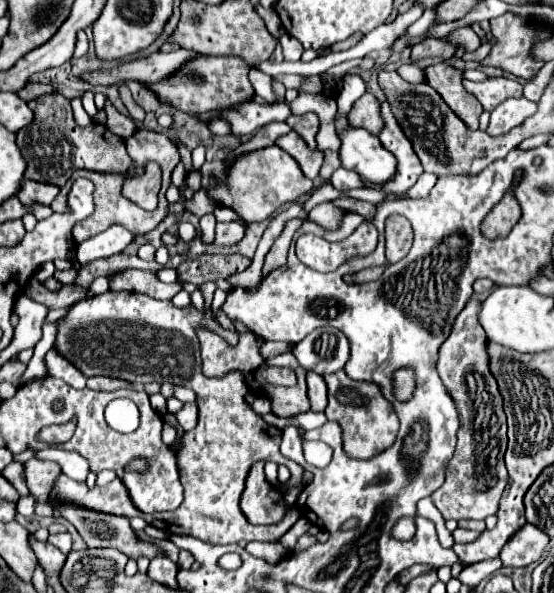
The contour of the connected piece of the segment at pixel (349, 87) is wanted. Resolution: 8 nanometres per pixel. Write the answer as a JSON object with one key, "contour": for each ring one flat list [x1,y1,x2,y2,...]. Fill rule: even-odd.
{"contour":[[346,73,346,75,342,77,342,81,344,81,344,85,342,85,342,91,340,91,338,99,336,99,336,101,338,101,338,113,336,113,334,121,340,119,342,115,346,115,346,113,350,111,350,107,354,105,354,101,356,101,360,95,366,93,366,83,364,83,364,79,362,79,360,75,350,75,350,73]]}

